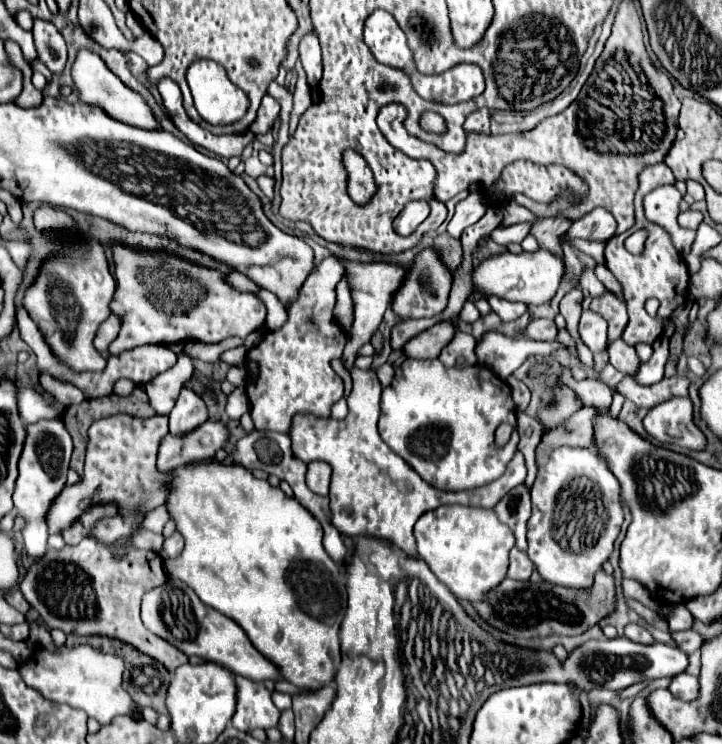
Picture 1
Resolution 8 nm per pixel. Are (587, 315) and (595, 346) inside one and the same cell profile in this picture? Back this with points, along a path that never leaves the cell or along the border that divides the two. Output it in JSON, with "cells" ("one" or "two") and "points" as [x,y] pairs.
{"cells":"one","points":[[592,330]]}

